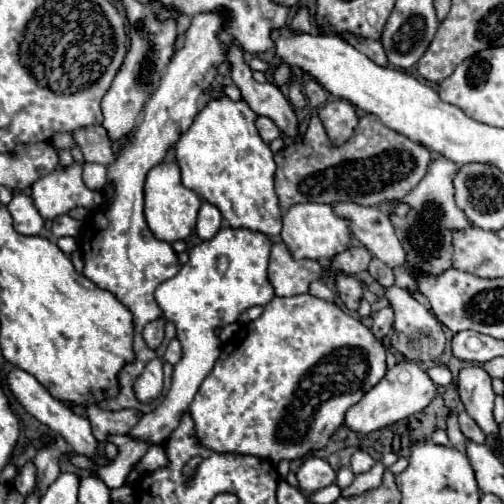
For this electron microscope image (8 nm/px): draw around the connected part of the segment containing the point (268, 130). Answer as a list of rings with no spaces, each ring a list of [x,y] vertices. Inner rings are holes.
[[[258,116],[256,126],[258,126],[258,132],[260,132],[264,142],[272,142],[274,138],[280,136],[280,130],[276,128],[276,124],[270,118],[266,118],[266,116]]]

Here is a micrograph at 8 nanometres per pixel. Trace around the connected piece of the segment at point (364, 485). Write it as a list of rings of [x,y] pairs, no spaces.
[[[378,460],[370,472],[364,472],[364,474],[358,474],[354,478],[354,482],[342,490],[342,496],[354,496],[354,494],[362,494],[366,490],[372,490],[376,488],[380,482],[382,482],[382,472],[384,472],[384,464],[382,460]]]

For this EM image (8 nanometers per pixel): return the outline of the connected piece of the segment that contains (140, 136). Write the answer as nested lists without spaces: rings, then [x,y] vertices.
[[[214,10],[212,14],[196,14],[192,16],[190,28],[184,34],[182,46],[176,50],[172,62],[168,64],[166,74],[160,80],[160,86],[148,100],[144,108],[144,122],[134,130],[132,138],[124,144],[120,154],[116,156],[114,164],[108,166],[108,182],[116,184],[114,200],[108,204],[104,216],[108,220],[106,228],[96,234],[96,238],[90,242],[90,248],[84,248],[84,276],[92,280],[96,286],[112,292],[124,306],[128,306],[134,314],[134,352],[136,360],[132,364],[126,364],[120,372],[120,394],[116,398],[110,398],[106,402],[100,402],[100,408],[106,410],[122,410],[122,408],[136,408],[144,414],[152,412],[166,392],[170,390],[170,378],[172,378],[172,364],[164,364],[164,388],[160,396],[154,402],[140,402],[134,394],[134,380],[142,374],[144,366],[152,358],[162,358],[168,342],[176,336],[176,328],[172,322],[166,322],[166,338],[160,344],[160,348],[150,350],[142,338],[142,328],[146,322],[156,320],[162,316],[162,310],[154,298],[154,290],[164,280],[178,274],[180,264],[178,256],[168,242],[160,242],[152,236],[152,232],[146,226],[144,220],[144,178],[148,170],[162,162],[168,148],[180,138],[182,132],[186,132],[198,114],[198,98],[210,88],[212,80],[218,74],[218,66],[226,60],[226,46],[220,42],[220,32],[224,30],[224,22],[228,22],[226,10]]]

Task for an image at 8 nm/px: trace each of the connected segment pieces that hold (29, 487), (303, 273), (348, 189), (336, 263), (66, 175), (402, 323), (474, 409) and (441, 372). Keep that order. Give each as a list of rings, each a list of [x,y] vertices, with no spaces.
[[[28,462],[26,466],[22,466],[20,474],[16,476],[14,488],[16,488],[22,496],[26,496],[26,494],[30,494],[30,492],[34,490],[34,486],[36,486],[36,468],[34,468],[32,462]]]
[[[274,242],[270,252],[268,280],[276,296],[296,296],[308,292],[312,280],[322,276],[322,266],[316,260],[294,260],[282,242]]]
[[[314,114],[304,142],[290,144],[274,154],[276,166],[292,166],[290,174],[276,174],[276,194],[280,208],[290,208],[298,202],[330,204],[340,200],[382,208],[402,200],[426,176],[430,160],[430,152],[422,144],[390,130],[374,114],[362,114],[354,136],[346,144],[334,148],[330,146],[320,118]]]
[[[358,246],[358,248],[348,248],[340,254],[336,254],[332,258],[330,268],[332,270],[344,270],[346,274],[360,274],[368,268],[370,260],[372,260],[372,254],[364,246]]]
[[[74,164],[68,170],[56,168],[52,174],[40,178],[32,184],[30,196],[44,220],[54,220],[76,206],[92,212],[104,208],[104,196],[100,192],[90,192],[84,186],[80,164]]]
[[[398,286],[386,288],[386,298],[390,300],[394,314],[396,314],[394,334],[390,336],[392,348],[398,350],[410,362],[434,362],[434,360],[438,360],[444,352],[446,336],[444,336],[442,324],[434,318],[434,314],[428,312],[422,304],[418,304],[404,288],[398,288]]]
[[[468,366],[460,370],[456,384],[466,412],[478,422],[486,438],[498,438],[498,424],[492,418],[496,394],[492,390],[490,374],[482,366]]]
[[[442,364],[428,368],[426,374],[428,374],[428,376],[432,378],[432,382],[436,382],[436,384],[450,384],[450,382],[452,382],[452,374],[450,374],[450,370],[448,370],[446,366],[442,366]]]

